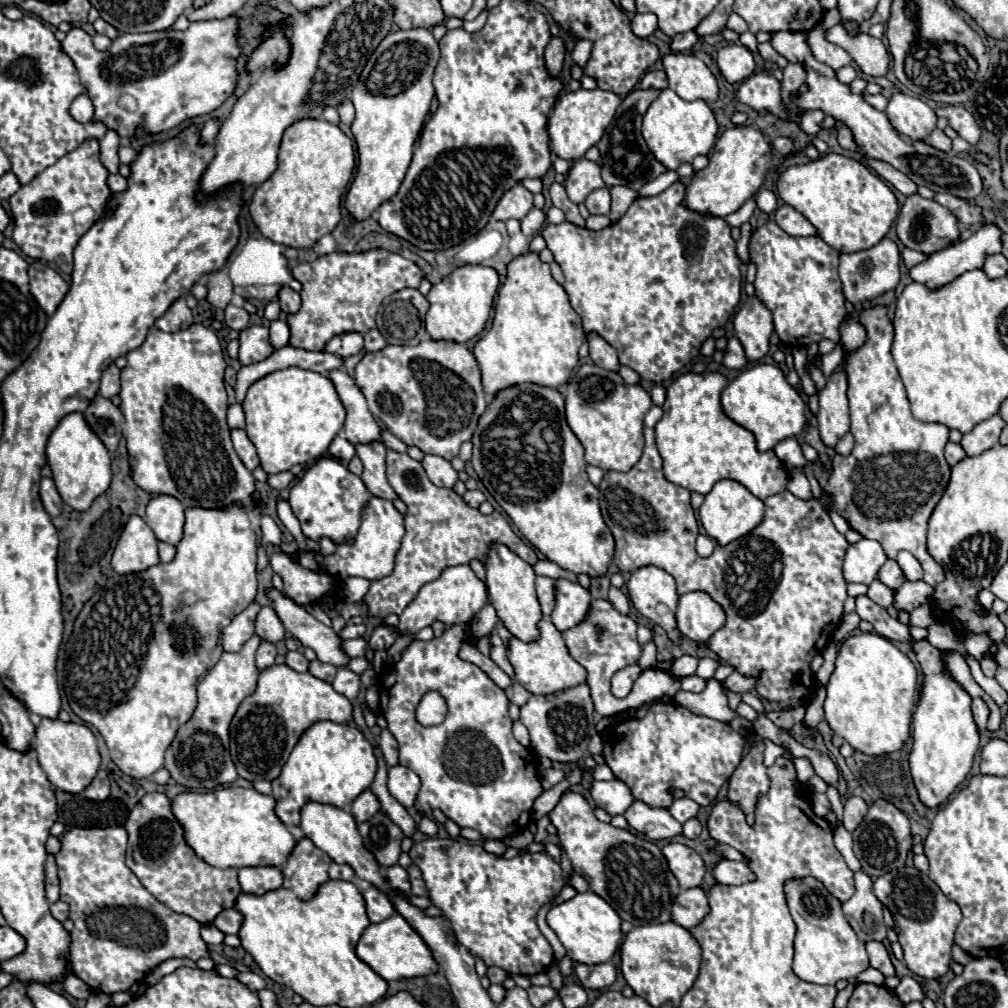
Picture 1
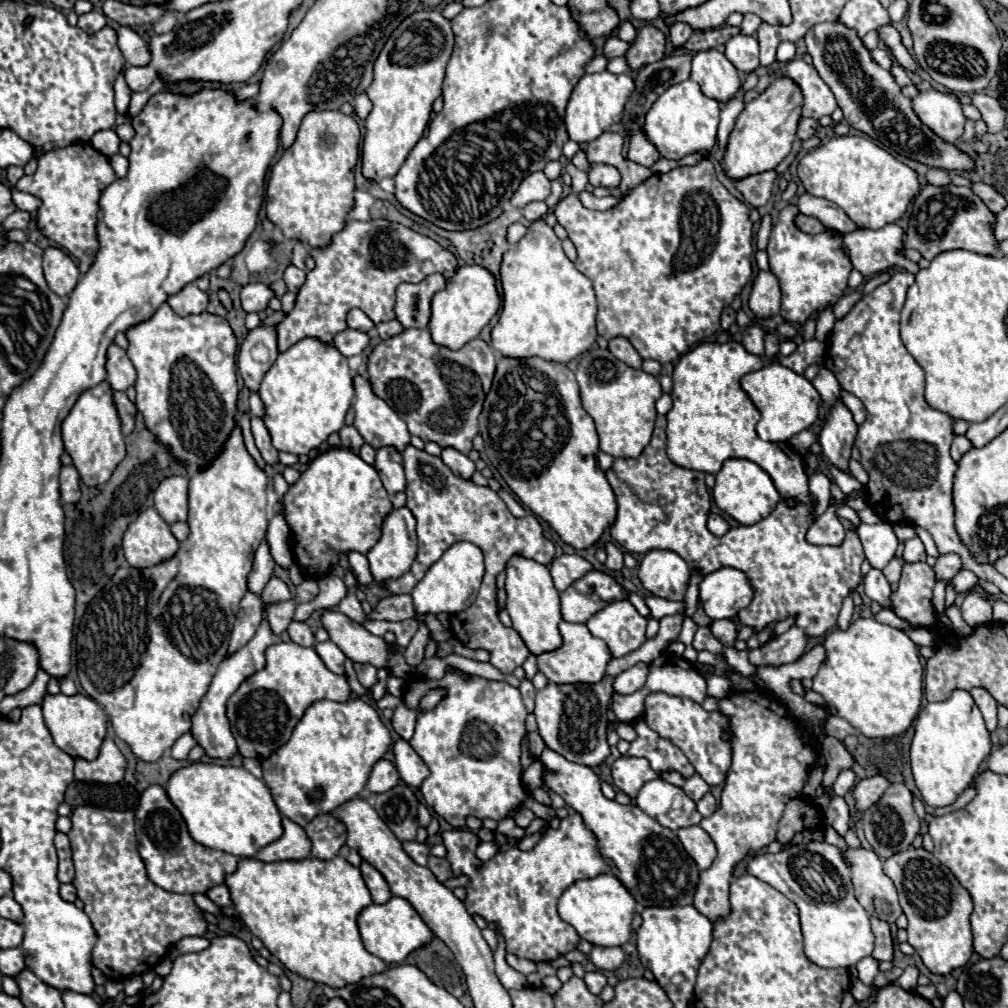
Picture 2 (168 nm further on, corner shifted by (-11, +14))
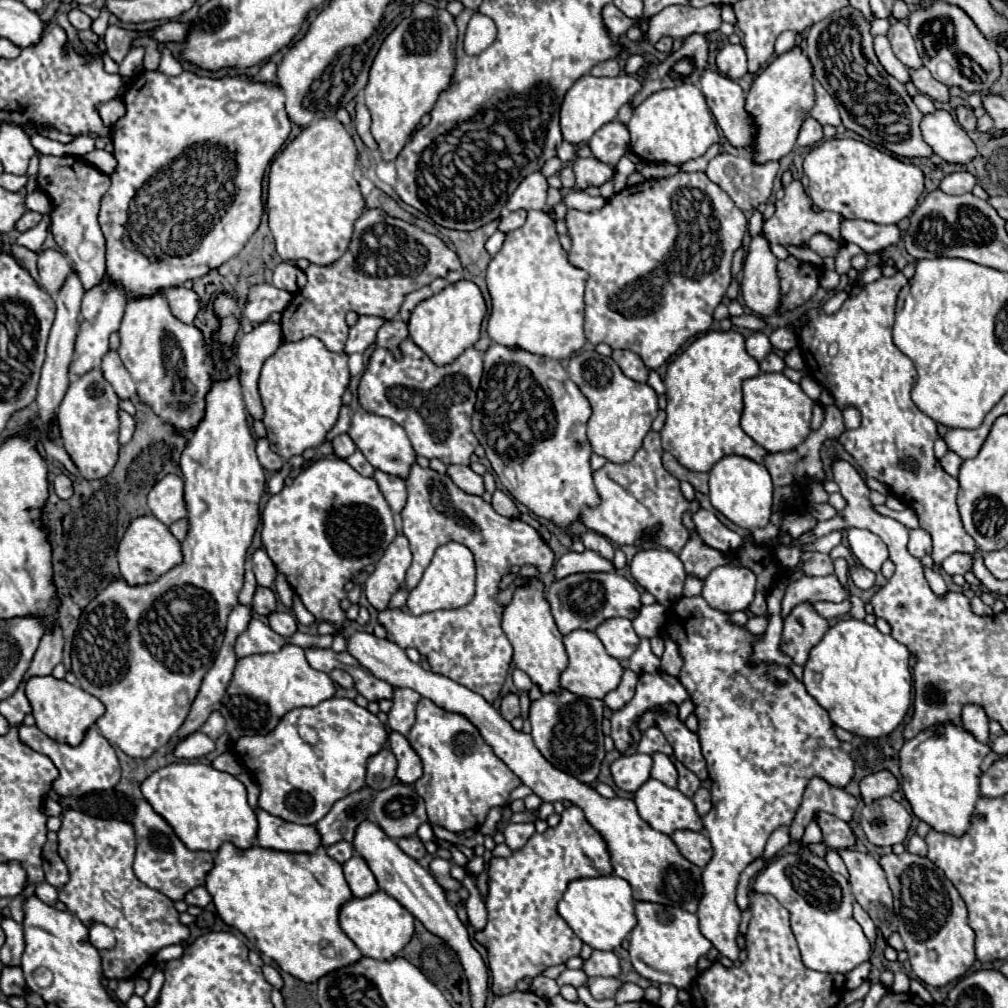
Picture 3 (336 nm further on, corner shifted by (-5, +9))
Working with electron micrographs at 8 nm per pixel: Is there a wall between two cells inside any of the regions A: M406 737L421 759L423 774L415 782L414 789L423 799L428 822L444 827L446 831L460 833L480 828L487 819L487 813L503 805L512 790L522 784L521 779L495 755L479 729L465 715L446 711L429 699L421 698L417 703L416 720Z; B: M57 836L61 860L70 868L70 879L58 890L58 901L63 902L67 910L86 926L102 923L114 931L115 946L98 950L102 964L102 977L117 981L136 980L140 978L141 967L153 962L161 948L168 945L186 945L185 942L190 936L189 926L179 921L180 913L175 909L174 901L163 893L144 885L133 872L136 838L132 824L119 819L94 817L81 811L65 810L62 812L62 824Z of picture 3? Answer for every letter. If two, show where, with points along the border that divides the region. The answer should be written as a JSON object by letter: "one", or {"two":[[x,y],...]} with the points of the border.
{"A":"one","B":"one"}

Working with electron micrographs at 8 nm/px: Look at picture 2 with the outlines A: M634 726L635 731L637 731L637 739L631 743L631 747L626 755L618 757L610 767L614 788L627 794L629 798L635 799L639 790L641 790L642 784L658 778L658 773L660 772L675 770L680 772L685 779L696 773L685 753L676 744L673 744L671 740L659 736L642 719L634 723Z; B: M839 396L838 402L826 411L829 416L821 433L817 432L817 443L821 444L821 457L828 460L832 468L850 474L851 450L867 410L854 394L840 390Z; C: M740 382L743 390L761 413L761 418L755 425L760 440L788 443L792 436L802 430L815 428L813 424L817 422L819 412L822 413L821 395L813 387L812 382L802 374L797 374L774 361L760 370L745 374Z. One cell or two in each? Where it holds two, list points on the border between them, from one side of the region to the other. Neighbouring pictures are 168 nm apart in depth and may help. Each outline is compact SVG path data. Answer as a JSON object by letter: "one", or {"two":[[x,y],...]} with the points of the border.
{"A":{"two":[[626,755],[644,757],[658,772]]},"B":{"two":[[841,398],[842,404],[852,415],[852,419],[858,424]]},"C":"one"}

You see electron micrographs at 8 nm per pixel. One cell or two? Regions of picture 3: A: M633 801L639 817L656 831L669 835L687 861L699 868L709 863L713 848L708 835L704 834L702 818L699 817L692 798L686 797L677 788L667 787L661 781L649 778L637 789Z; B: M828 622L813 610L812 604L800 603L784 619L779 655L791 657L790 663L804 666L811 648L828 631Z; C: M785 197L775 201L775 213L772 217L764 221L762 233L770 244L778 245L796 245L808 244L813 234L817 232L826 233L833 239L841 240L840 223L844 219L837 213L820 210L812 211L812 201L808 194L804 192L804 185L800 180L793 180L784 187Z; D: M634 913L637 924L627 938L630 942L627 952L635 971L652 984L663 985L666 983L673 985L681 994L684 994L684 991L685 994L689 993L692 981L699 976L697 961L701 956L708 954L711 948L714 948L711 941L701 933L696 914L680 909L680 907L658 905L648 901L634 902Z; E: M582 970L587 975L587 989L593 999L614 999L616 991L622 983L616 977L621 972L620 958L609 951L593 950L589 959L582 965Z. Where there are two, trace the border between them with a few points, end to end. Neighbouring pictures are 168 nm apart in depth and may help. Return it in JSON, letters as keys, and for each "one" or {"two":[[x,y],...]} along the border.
{"A":{"two":[[703,832],[680,829],[675,830],[669,835]]},"B":"one","C":"one","D":"one","E":{"two":[[587,977],[598,975],[615,978]]}}

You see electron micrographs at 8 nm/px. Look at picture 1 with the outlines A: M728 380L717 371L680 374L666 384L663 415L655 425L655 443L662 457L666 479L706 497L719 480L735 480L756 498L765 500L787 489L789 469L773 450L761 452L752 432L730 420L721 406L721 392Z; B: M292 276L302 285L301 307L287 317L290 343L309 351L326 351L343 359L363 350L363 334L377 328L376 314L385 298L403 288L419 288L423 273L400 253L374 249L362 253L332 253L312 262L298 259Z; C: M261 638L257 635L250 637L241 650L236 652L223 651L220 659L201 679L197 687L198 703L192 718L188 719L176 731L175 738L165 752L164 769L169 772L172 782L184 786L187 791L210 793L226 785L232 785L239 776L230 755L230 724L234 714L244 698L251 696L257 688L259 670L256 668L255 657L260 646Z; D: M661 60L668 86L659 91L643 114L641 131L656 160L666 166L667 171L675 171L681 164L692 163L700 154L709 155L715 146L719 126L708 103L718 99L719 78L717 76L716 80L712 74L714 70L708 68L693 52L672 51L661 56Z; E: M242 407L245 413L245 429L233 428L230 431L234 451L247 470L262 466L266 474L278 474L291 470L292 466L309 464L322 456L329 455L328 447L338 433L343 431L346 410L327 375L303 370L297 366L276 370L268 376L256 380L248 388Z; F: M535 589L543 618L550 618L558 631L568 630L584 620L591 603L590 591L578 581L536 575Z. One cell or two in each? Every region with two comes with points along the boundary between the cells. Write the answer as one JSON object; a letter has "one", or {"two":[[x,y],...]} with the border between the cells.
{"A":"one","B":{"two":[[362,335],[356,331],[339,333],[323,347],[323,350]]},"C":"one","D":{"two":[[668,86],[683,99],[688,101],[703,99],[707,103]]},"E":{"two":[[245,429],[247,438],[255,447],[259,465]]},"F":{"two":[[554,581],[554,605],[551,609],[550,617]]}}

